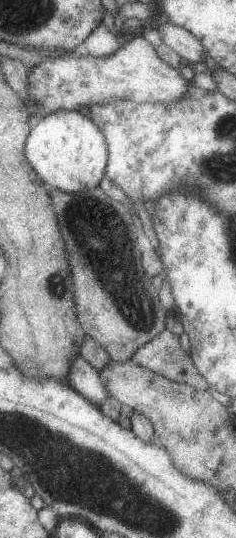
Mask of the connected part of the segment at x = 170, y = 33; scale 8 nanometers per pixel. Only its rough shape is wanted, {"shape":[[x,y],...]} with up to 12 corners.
{"shape":[[162,21],[161,44],[189,63],[208,55],[201,39],[185,27]]}

